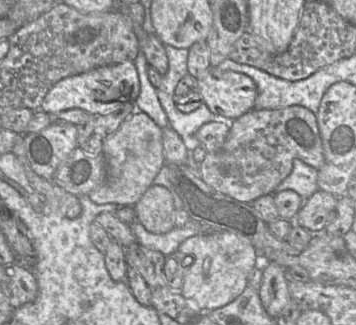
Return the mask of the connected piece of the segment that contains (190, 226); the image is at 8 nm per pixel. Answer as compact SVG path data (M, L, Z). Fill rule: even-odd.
M191 219L182 228L173 228L163 234L154 234L147 231L138 220L132 223L132 230L136 241L140 245L159 251L165 256L178 251L181 243L189 237L204 233L201 224Z

